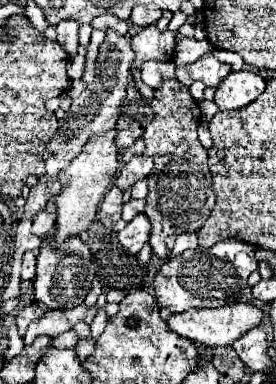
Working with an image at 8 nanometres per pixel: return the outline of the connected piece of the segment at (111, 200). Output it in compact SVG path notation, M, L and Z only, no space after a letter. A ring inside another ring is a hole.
M111 187L111 189L105 193L105 197L103 197L101 205L99 205L99 213L97 213L99 221L101 221L105 227L113 227L113 225L121 219L121 207L123 207L121 197L123 197L123 191L117 189L117 187Z

